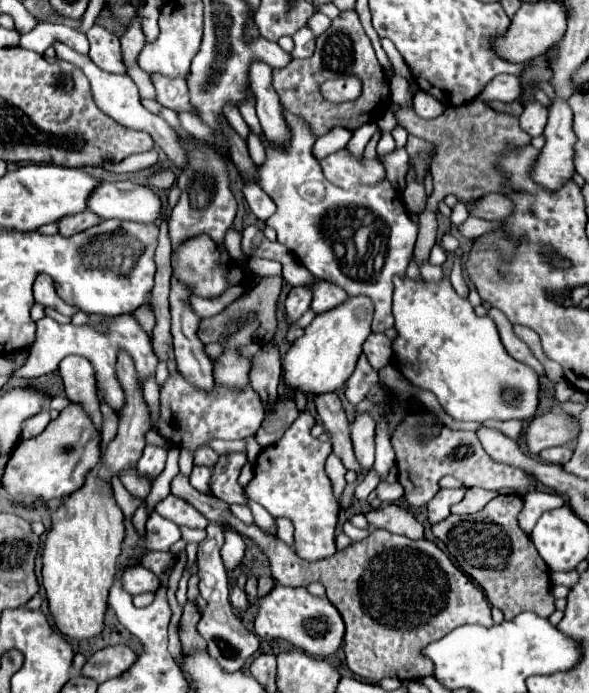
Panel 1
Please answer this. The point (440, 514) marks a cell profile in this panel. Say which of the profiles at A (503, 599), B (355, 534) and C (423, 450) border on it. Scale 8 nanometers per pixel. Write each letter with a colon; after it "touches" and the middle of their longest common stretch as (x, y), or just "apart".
A: touches (441, 520)
B: apart
C: touches (433, 497)

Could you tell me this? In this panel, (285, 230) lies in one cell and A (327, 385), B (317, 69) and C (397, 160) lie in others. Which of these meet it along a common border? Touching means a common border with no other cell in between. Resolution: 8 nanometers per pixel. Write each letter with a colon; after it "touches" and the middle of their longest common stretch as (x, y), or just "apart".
A: touches (368, 297)
B: touches (303, 118)
C: touches (392, 184)

